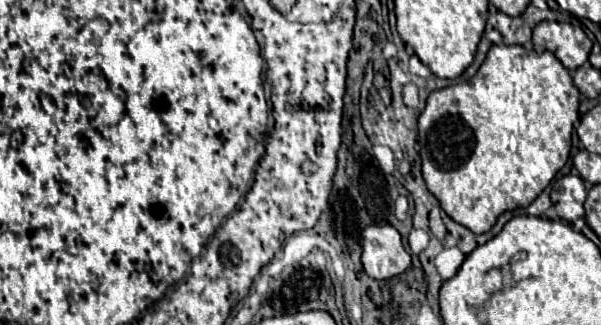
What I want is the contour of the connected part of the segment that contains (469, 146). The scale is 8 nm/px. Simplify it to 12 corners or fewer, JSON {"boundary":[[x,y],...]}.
{"boundary":[[490,46],[418,116],[422,176],[488,232],[566,164],[580,92]]}

